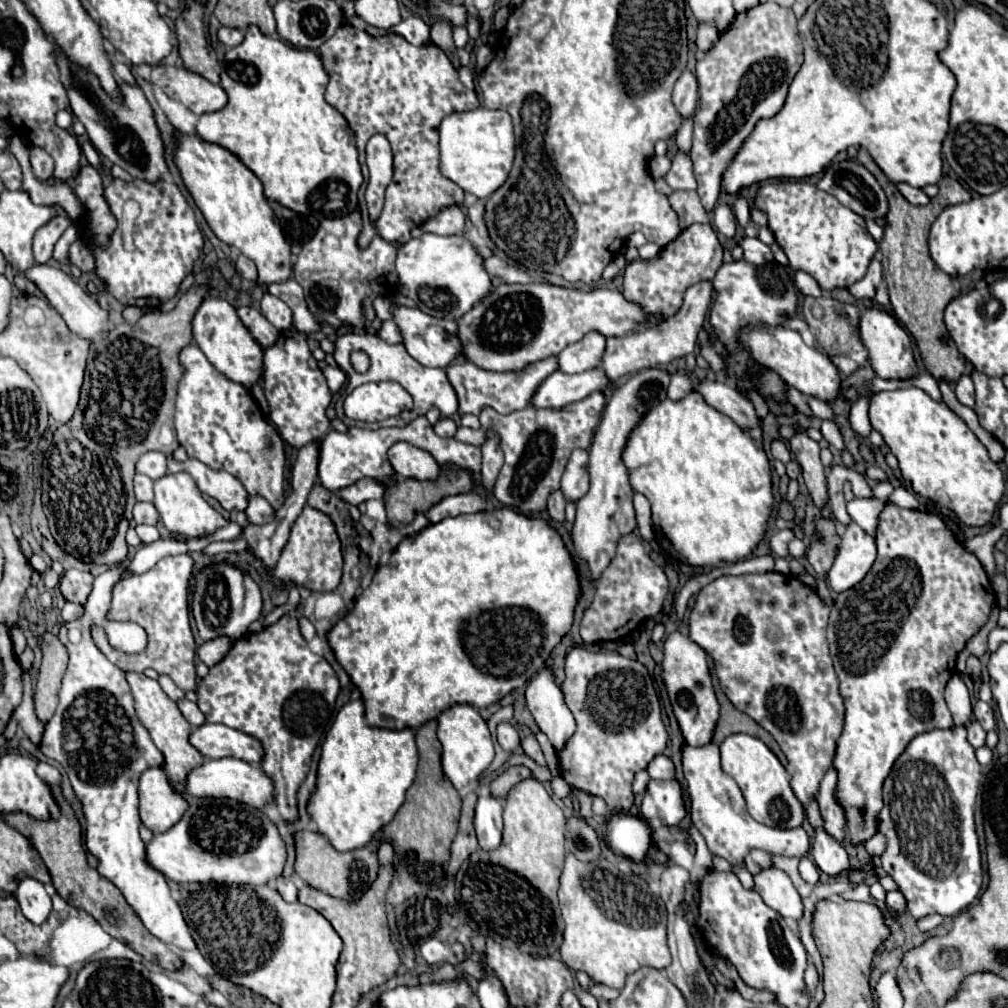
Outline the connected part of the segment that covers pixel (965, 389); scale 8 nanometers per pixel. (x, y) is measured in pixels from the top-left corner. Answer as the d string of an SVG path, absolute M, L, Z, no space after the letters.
M963 375L959 381L957 381L957 387L955 387L955 393L957 393L957 399L967 405L967 407L973 407L975 405L975 389L973 389L973 381L969 375Z

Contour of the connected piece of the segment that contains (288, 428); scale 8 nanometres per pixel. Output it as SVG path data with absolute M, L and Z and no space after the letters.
M283 331L277 343L265 349L263 389L269 403L269 417L289 445L303 447L309 441L321 439L325 433L329 433L331 423L325 417L325 409L331 403L331 391L315 357L309 351L307 337L301 331Z

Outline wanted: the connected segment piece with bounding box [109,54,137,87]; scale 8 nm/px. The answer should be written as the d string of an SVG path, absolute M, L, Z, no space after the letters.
M109 54L109 58L113 65L113 73L116 81L118 83L124 82L132 85L133 87L137 87L137 81L135 81L135 77L133 77L129 67L126 64L117 62L115 57L111 54Z

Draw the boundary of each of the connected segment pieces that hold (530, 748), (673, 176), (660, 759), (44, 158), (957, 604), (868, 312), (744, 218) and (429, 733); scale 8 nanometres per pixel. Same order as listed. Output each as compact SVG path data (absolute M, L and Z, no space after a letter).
M533 733L527 735L527 737L521 741L521 747L523 747L523 751L525 751L531 759L535 759L539 765L545 765L545 759L543 759L541 747L539 747L539 743L537 743L537 739L535 739Z
M677 153L673 159L671 171L665 175L671 189L697 189L697 181L693 175L693 163L691 157L685 153Z
M657 755L649 763L647 773L651 775L651 779L669 779L669 777L675 777L675 767L667 755Z
M31 147L31 167L37 179L47 181L53 175L53 159L49 157L49 153L41 147Z
M887 505L879 517L875 541L879 555L871 571L861 583L837 595L827 625L831 659L845 703L843 733L837 739L833 759L833 769L837 771L835 799L845 811L847 839L855 847L877 833L879 811L883 809L881 787L907 743L919 733L953 727L943 689L955 673L957 655L985 625L995 605L991 581L979 559L957 543L937 515Z
M865 309L861 313L861 339L865 347L869 349L869 363L877 377L881 379L911 379L919 373L913 349L911 349L911 339L907 331L897 323L895 317L881 309Z
M741 195L735 199L735 207L733 207L733 211L735 211L735 215L739 217L739 221L741 221L741 225L745 227L745 231L747 231L747 235L749 237L755 237L757 235L757 227L753 225L753 221L751 220L750 211L751 208L747 200Z
M431 719L417 729L419 767L417 779L407 791L407 799L397 811L397 817L383 827L385 837L397 853L397 871L407 871L423 887L441 887L445 883L449 847L457 835L461 797L441 769L441 743L437 741L437 721Z

